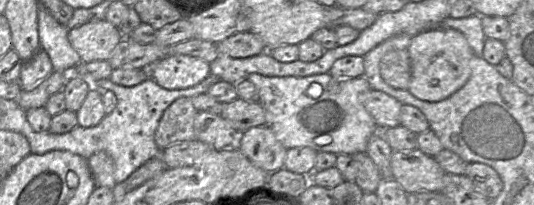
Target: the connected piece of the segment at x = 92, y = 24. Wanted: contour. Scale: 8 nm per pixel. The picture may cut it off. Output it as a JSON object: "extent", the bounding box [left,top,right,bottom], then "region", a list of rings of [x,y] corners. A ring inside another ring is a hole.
{"extent":[68,19,123,62],"region":[[[106,19],[92,20],[68,30],[68,39],[81,62],[108,60],[123,35]]]}

